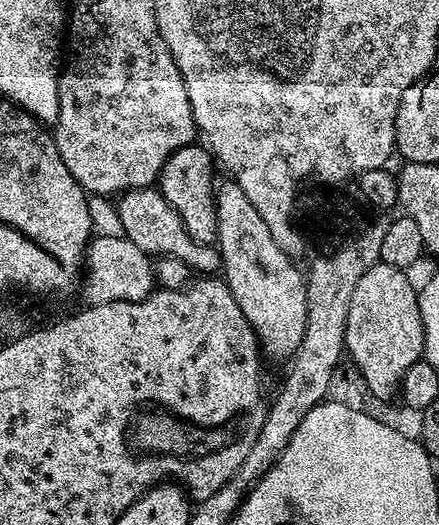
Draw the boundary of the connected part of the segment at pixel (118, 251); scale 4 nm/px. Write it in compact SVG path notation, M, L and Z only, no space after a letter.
M93 235L86 249L86 271L82 276L85 301L105 304L119 300L144 300L157 283L153 261L126 236L118 238Z

